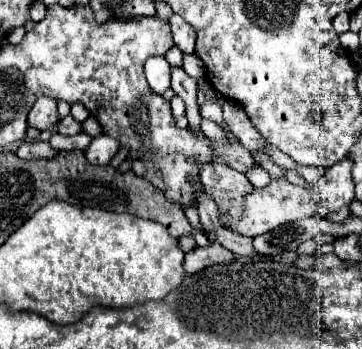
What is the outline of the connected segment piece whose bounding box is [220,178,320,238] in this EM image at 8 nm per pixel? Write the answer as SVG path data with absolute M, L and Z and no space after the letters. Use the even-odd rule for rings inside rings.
M280 178L280 180L272 180L270 186L258 188L252 194L248 194L246 206L244 206L240 218L234 218L230 214L220 214L220 224L242 236L254 238L254 236L274 230L276 226L296 222L296 220L308 218L308 216L320 216L320 206L316 206L316 202L312 202L312 192L308 188L290 184L286 178Z

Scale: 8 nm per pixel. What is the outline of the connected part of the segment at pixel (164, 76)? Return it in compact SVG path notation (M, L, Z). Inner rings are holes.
M152 56L144 64L146 80L156 94L164 94L170 88L170 64L166 58Z

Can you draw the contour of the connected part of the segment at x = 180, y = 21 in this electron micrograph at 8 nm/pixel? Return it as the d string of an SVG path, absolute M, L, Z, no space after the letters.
M174 14L170 18L170 28L172 28L172 36L174 36L174 44L184 52L184 54L192 54L194 52L194 44L196 44L196 34L194 28L178 14Z

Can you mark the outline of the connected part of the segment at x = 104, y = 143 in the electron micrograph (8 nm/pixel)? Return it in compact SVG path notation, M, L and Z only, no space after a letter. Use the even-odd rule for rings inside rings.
M100 134L88 144L88 148L84 148L84 156L92 164L106 166L112 160L112 156L118 152L118 148L120 148L120 144L114 138L110 138L106 134Z

